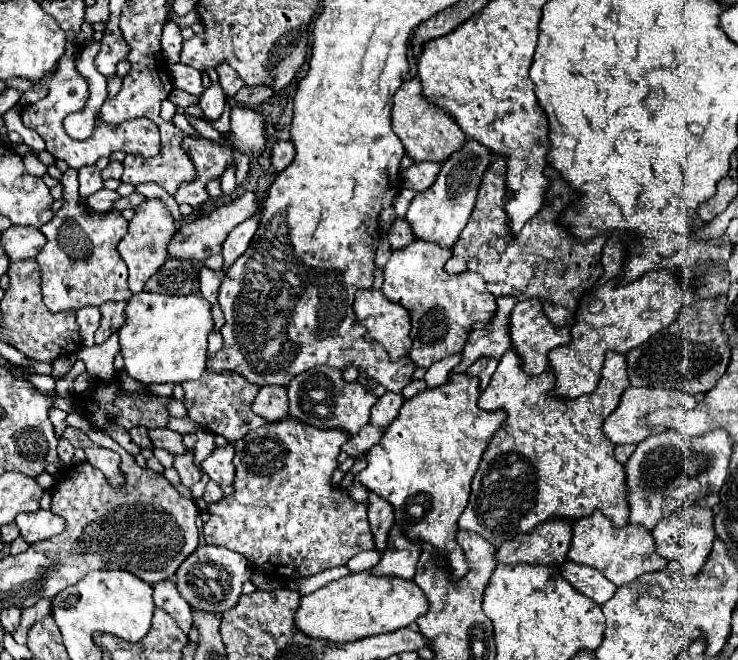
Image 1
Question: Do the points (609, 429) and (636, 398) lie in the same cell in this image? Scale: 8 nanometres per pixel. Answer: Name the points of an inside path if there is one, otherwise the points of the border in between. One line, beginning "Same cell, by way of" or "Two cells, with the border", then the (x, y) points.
Same cell, by way of (621, 413)

